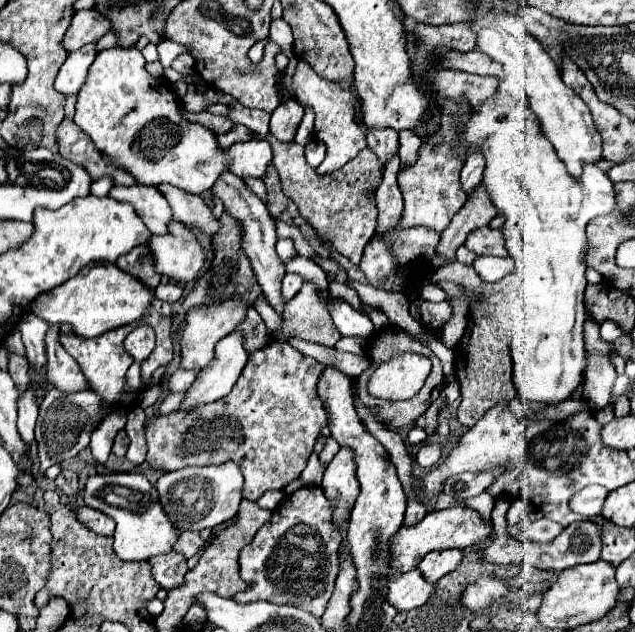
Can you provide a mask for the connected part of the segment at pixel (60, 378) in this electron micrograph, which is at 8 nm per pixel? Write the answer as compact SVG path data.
M59 325L49 327L47 331L47 379L49 383L63 393L77 393L89 389L85 375L81 373L77 361L59 345Z

